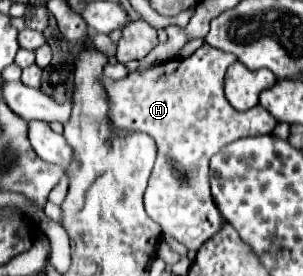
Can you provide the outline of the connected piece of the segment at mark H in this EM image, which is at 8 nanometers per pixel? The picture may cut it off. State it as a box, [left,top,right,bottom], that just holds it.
[100,44,278,250]

